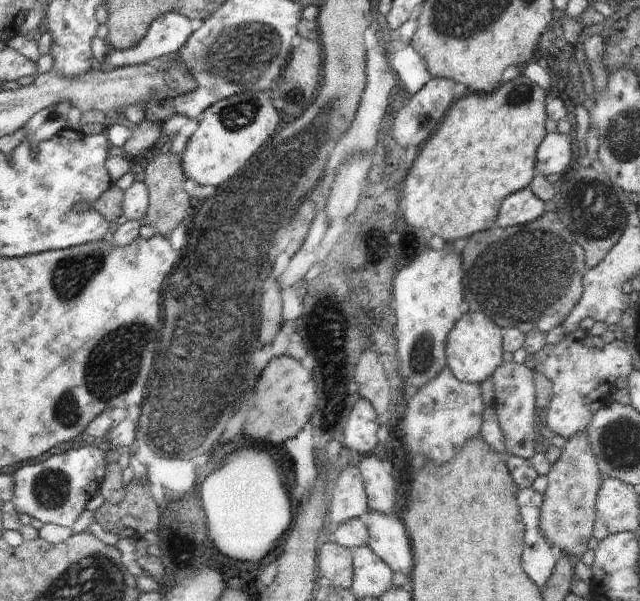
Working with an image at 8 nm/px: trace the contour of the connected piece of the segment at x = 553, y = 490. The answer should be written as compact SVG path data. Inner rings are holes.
M585 431L572 436L563 452L547 473L548 487L543 493L539 515L539 531L556 551L564 552L575 563L588 550L588 539L593 536L596 521L595 501L604 477L591 452Z

